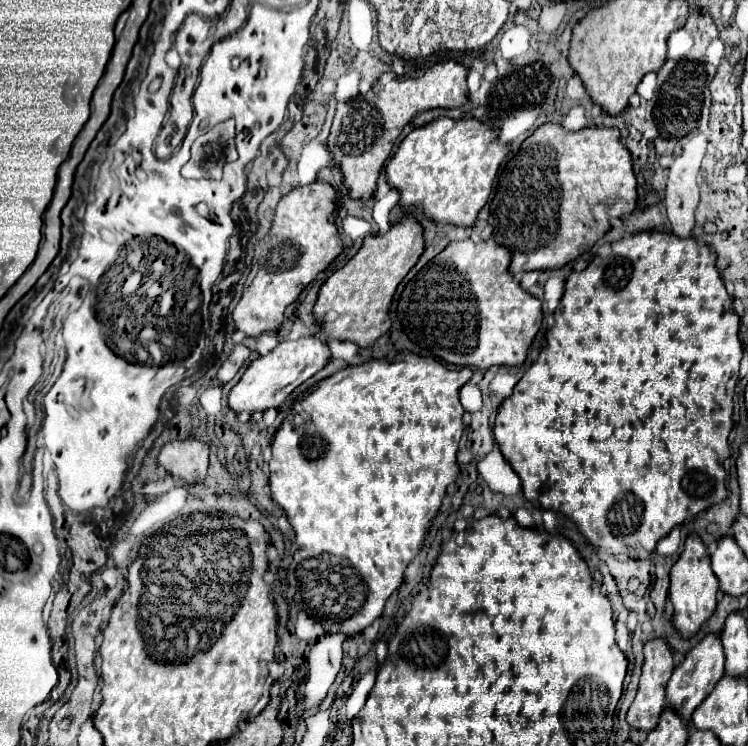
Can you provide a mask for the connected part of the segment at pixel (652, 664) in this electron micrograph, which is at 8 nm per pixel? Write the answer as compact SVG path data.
M656 638L644 646L644 666L640 676L638 694L628 710L628 724L638 730L654 730L658 718L664 710L664 684L672 676L674 660L668 644L662 638Z

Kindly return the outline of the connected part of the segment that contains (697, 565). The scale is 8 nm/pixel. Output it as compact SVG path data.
M692 534L684 544L678 562L670 570L670 590L668 590L668 596L674 606L672 624L682 638L692 638L704 626L704 622L714 614L716 592L718 592L718 578L710 568L710 556L706 552L706 546L696 534Z

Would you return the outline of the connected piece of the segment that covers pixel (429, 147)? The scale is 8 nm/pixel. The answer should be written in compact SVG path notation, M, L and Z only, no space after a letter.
M436 118L428 122L426 126L414 128L400 144L398 152L390 158L386 174L388 182L400 190L400 204L408 208L406 204L416 204L420 210L430 216L436 222L450 222L456 226L472 226L476 222L478 212L486 204L492 184L496 178L496 172L504 158L508 156L510 146L498 142L498 132L494 126L480 122L476 118Z

